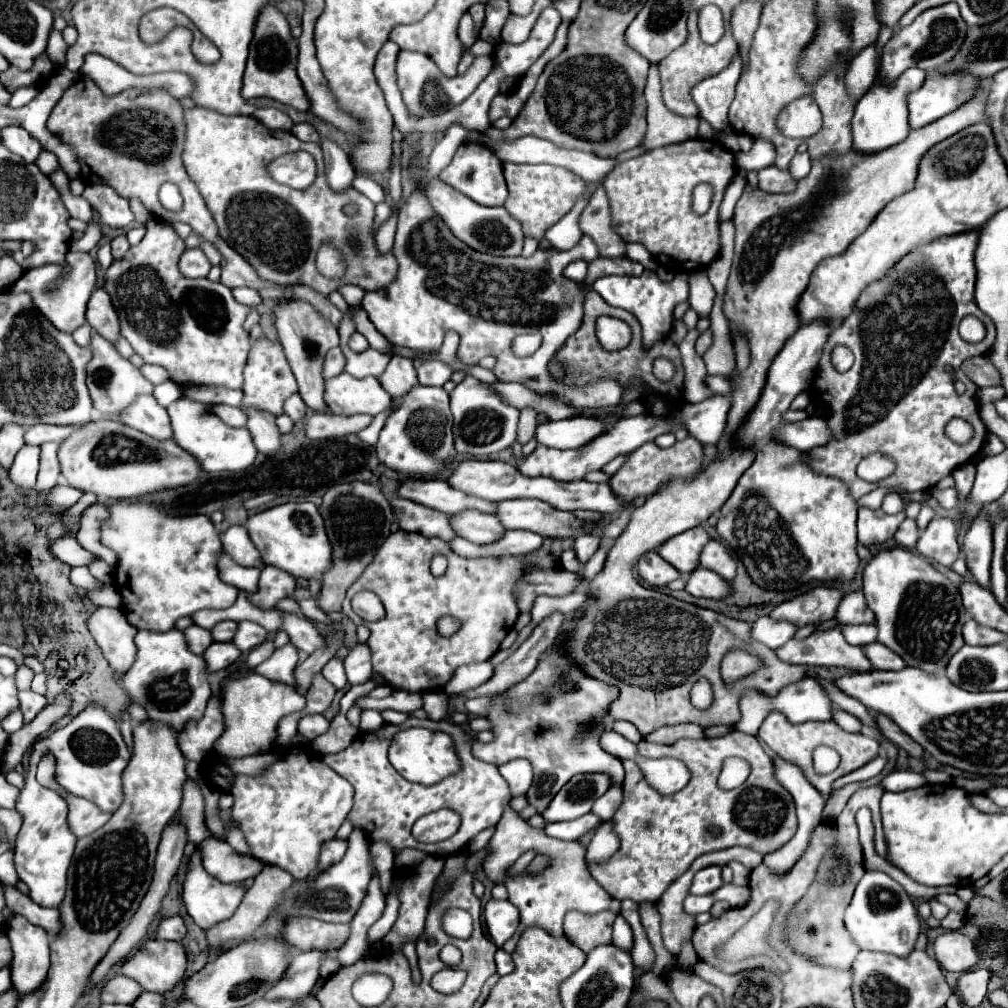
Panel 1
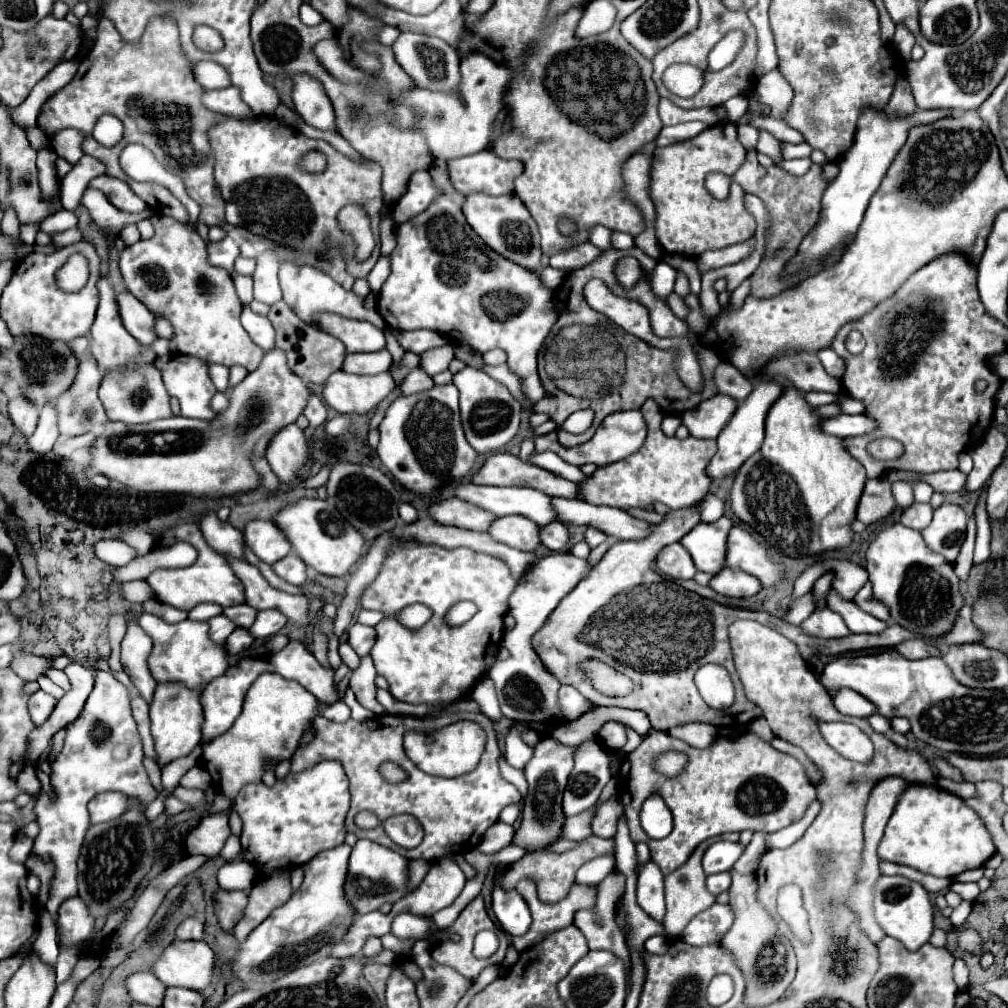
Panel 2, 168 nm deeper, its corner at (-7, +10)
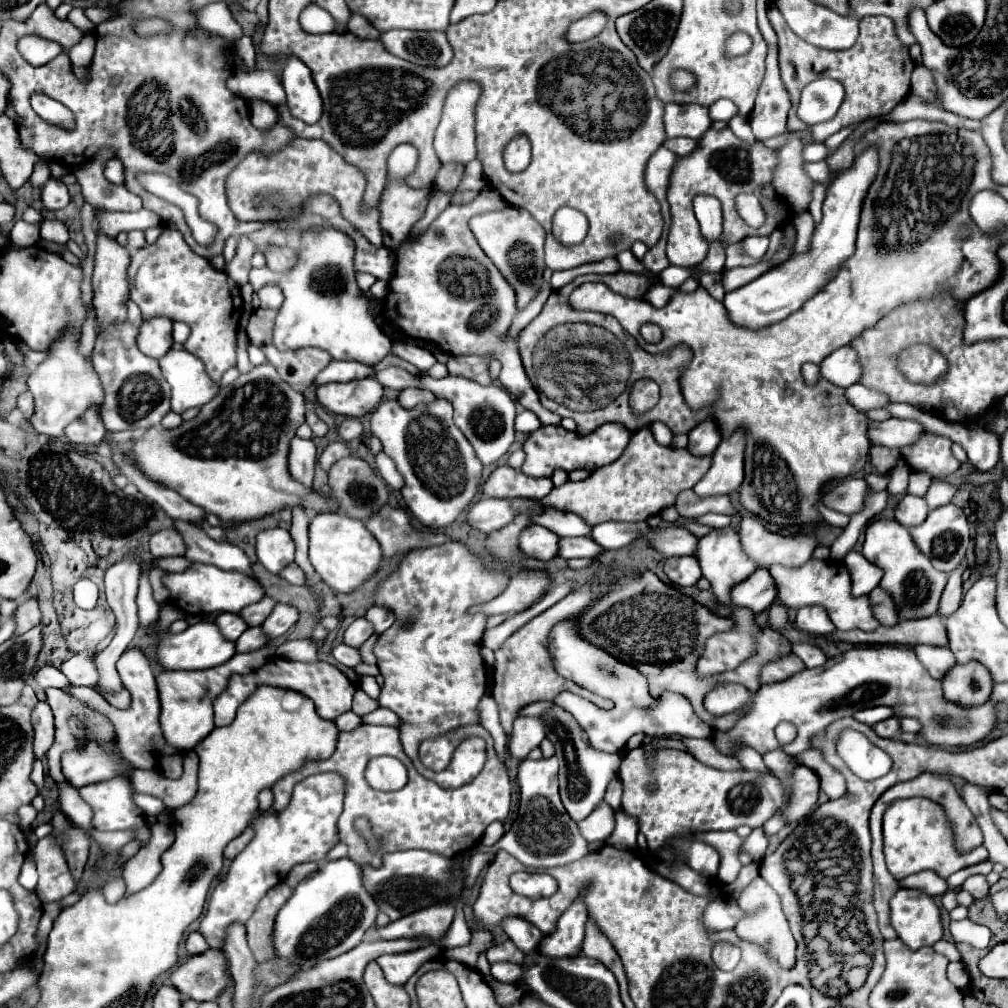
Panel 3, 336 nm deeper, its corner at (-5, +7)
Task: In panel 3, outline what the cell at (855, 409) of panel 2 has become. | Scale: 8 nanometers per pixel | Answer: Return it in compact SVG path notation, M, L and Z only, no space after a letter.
M892 403L888 407L888 411L892 411L892 415L898 419L914 419L914 421L922 423L926 427L926 431L950 437L952 441L960 443L966 449L968 459L972 461L972 465L978 471L994 469L1000 459L1000 439L996 435L988 433L978 423L970 423L970 425L948 423L930 413L922 413L906 403Z

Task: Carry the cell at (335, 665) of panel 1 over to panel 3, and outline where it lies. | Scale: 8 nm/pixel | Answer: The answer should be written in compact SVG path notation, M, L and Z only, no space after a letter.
M340 643L338 647L334 647L334 649L332 649L332 655L336 657L338 663L342 663L342 665L346 665L346 667L356 667L358 663L362 663L358 649L354 649L354 647L350 647L350 645L344 645L344 643Z

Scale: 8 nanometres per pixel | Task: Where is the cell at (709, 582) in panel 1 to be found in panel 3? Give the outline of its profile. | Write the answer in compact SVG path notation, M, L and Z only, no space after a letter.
M768 569L754 571L742 585L732 589L732 603L738 607L746 607L754 613L766 611L776 601L776 583Z

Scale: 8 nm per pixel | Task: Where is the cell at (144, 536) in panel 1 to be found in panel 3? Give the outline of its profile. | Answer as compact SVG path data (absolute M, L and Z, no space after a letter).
M194 563L186 573L170 573L164 579L164 585L172 593L172 601L180 609L184 609L186 615L206 615L206 613L216 613L216 611L230 611L230 613L240 613L246 605L252 605L260 601L266 593L262 585L240 571L222 571L214 565L204 565L204 563Z

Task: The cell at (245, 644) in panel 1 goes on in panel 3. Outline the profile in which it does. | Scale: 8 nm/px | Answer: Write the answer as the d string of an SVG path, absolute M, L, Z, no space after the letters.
M278 603L274 607L274 611L270 613L270 617L262 623L262 629L264 633L274 639L274 637L280 637L284 635L292 625L296 625L298 621L298 609L292 607L292 605L284 605L284 603Z

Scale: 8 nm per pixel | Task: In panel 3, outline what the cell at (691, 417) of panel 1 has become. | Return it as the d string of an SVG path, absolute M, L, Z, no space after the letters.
M714 419L704 421L702 425L696 425L690 433L688 433L688 451L692 455L712 455L718 447L718 443L722 441L722 435L718 433L718 427L714 425Z

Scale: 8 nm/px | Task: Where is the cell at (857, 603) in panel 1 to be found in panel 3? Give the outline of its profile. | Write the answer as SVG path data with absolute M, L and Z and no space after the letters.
M882 587L874 589L874 593L870 593L870 601L874 605L874 615L880 619L882 625L896 625L898 623L896 603L888 591L884 591Z

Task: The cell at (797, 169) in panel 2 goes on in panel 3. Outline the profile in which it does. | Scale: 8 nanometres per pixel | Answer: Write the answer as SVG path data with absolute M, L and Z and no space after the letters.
M820 161L820 163L806 163L806 171L808 171L808 175L810 175L814 181L826 183L826 185L830 185L830 183L834 181L834 177L836 177L836 175L830 171L830 167L828 167L826 161Z

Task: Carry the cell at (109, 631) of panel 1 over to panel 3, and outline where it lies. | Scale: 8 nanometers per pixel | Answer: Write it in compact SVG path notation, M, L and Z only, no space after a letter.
M130 649L130 651L126 651L120 657L116 668L124 687L128 689L131 695L130 707L126 710L113 707L101 695L92 693L90 687L68 687L64 691L70 693L70 695L74 695L74 697L78 697L80 701L92 705L92 708L110 717L110 721L114 721L116 735L120 739L118 751L122 753L122 757L126 757L132 763L134 769L150 769L150 771L156 771L162 777L178 779L182 775L184 751L178 751L176 747L168 745L166 739L164 739L164 735L162 735L162 729L160 729L160 697L158 697L156 685L152 687L152 683L150 683L150 679L154 679L154 673L150 669L148 659L144 657L142 651Z

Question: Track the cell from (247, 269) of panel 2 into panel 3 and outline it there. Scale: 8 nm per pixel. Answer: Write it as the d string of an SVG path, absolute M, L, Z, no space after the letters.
M310 227L300 237L300 249L298 259L292 269L288 271L272 271L268 267L252 269L250 273L250 285L254 291L266 287L266 285L278 285L284 293L284 303L278 309L276 325L274 325L274 345L278 349L304 349L304 347L318 347L332 355L332 359L338 361L358 361L366 365L376 365L386 353L390 353L390 337L376 325L372 309L370 309L370 297L368 293L360 291L356 283L356 269L354 269L354 241L330 227Z

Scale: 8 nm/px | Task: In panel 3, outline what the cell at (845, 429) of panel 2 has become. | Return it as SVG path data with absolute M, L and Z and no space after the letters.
M888 419L888 421L874 421L868 425L868 437L872 443L884 445L888 449L902 449L914 445L926 429L914 419Z

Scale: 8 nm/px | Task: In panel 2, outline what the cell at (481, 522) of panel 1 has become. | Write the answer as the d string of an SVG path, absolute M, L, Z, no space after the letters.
M502 516L496 518L490 528L488 534L502 544L508 544L512 548L518 550L536 550L540 546L540 538L538 538L538 524L524 518L524 516Z

